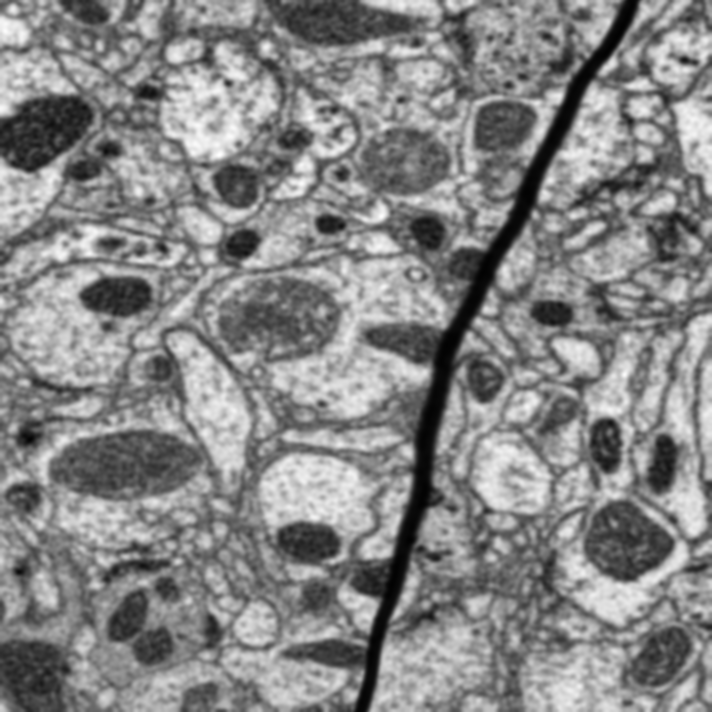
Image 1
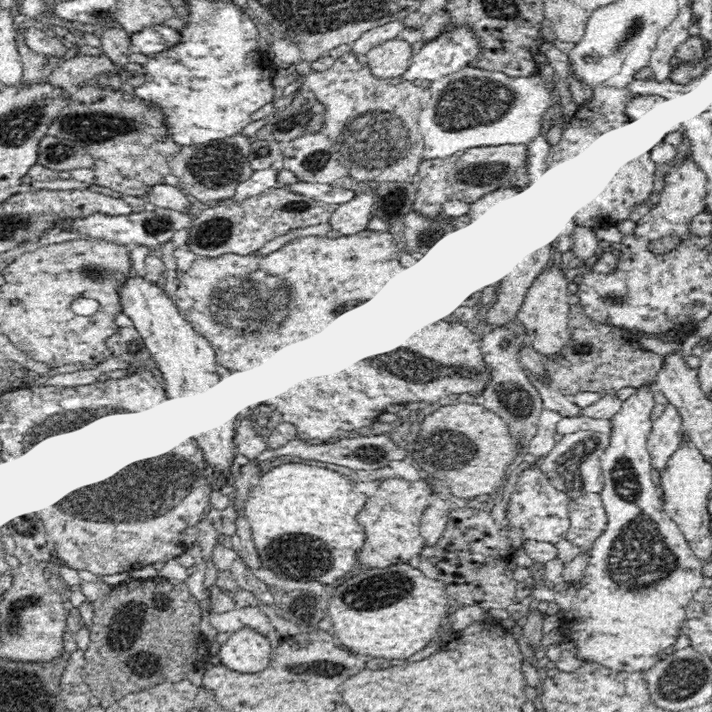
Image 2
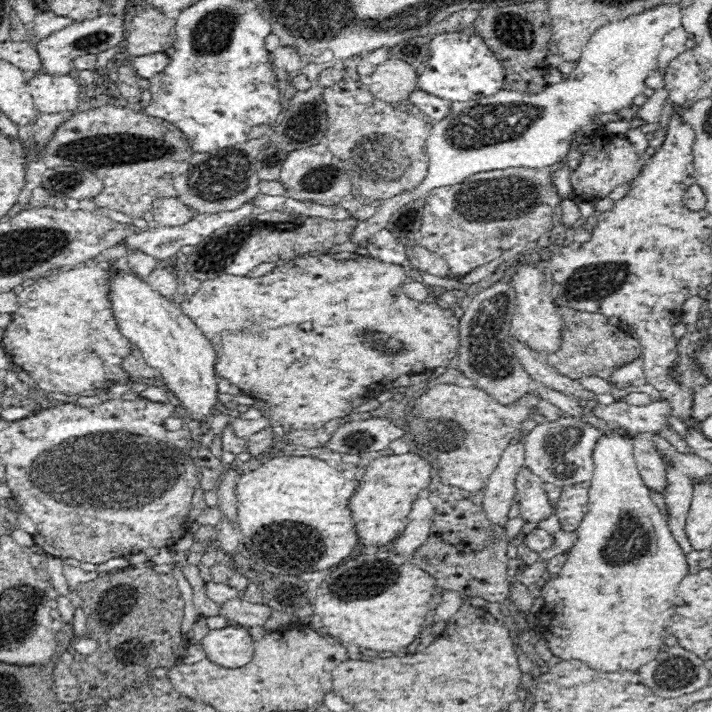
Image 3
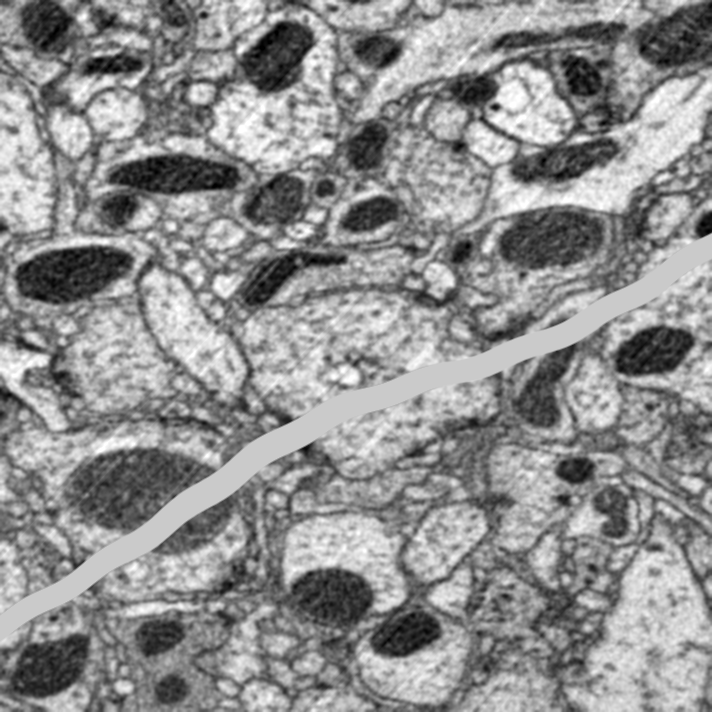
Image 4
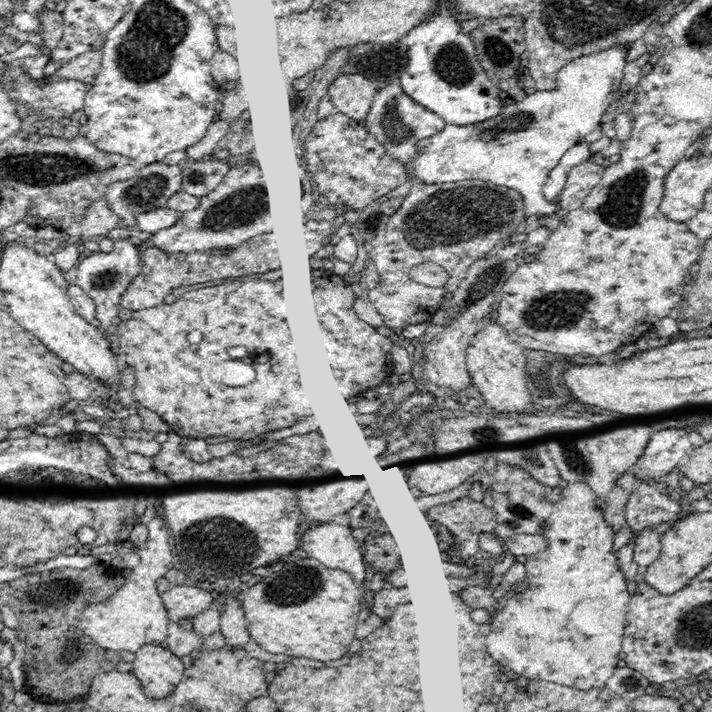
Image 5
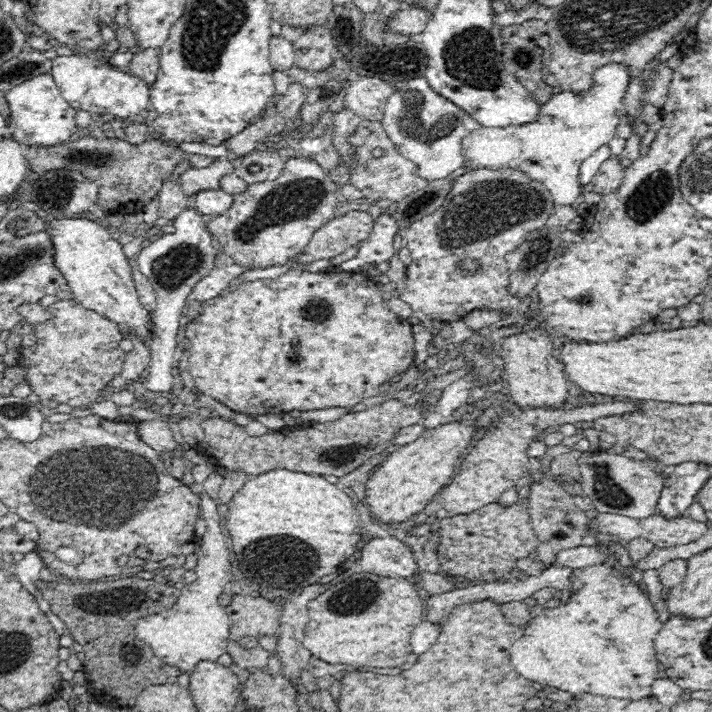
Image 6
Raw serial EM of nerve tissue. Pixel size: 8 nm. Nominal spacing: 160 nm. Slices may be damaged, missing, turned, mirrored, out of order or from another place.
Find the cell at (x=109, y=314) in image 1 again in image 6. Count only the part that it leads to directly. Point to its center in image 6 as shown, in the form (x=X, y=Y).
(x=78, y=353)

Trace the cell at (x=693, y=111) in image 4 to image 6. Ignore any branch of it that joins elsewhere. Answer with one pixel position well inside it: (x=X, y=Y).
(x=571, y=127)

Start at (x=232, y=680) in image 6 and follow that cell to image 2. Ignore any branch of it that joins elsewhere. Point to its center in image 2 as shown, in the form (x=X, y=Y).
(x=246, y=652)

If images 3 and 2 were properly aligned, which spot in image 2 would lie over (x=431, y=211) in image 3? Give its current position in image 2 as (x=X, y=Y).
(x=418, y=188)

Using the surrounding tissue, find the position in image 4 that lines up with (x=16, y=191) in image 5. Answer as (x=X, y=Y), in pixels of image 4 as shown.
(x=146, y=199)

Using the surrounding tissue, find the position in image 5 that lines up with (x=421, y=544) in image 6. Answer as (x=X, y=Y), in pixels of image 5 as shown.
(x=357, y=540)

